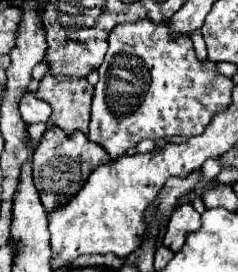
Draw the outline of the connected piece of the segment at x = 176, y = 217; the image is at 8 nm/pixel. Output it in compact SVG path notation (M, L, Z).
M183 204L173 212L161 244L171 248L173 252L179 252L179 248L183 248L185 244L185 236L189 232L195 232L199 226L201 226L199 212L191 204Z

